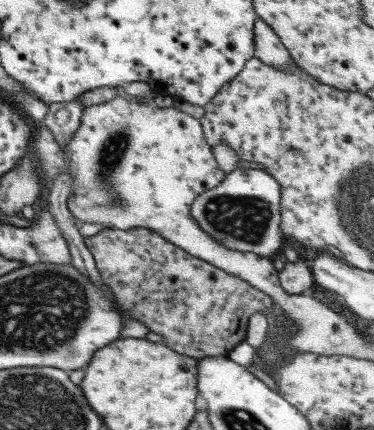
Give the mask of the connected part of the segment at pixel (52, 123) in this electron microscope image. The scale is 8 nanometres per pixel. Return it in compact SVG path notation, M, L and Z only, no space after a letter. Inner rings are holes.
M80 100L51 103L42 124L54 134L59 145L67 145L79 130L85 108Z

